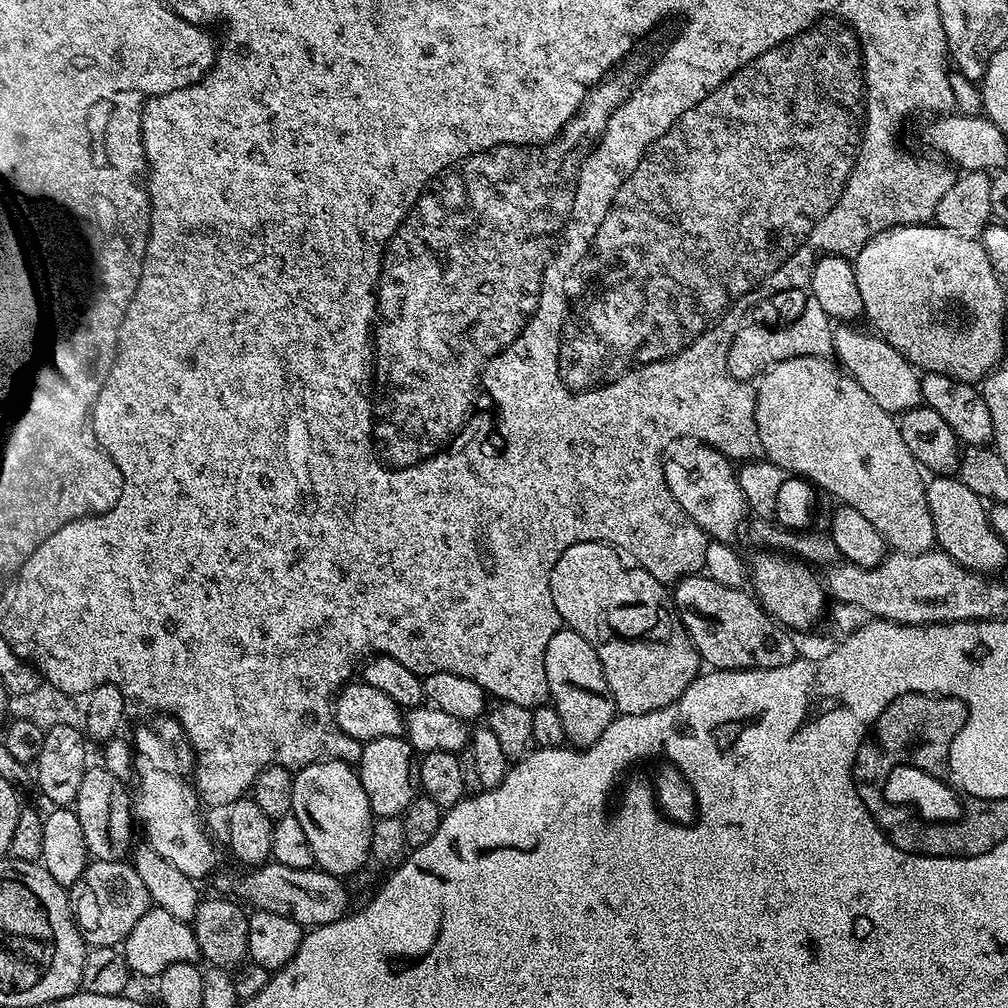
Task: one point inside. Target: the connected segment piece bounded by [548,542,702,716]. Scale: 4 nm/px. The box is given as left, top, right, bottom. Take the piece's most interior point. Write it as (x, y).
(648, 658)

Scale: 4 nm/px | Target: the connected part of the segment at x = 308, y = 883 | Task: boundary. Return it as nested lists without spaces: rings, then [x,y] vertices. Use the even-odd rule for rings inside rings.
[[[265,862],[259,866],[249,867],[245,872],[248,873],[243,876],[240,872],[217,871],[214,876],[216,888],[220,891],[217,893],[228,898],[235,897],[245,905],[253,904],[251,907],[261,912],[282,914],[308,930],[326,926],[330,922],[338,922],[350,911],[350,891],[345,881],[318,867],[294,870],[294,866]]]

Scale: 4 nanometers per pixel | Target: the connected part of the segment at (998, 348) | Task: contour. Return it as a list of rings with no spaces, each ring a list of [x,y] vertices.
[[[935,222],[903,224],[897,228],[888,228],[877,236],[872,236],[870,242],[866,242],[866,246],[862,246],[860,253],[854,258],[854,263],[858,294],[862,294],[864,316],[873,324],[869,325],[921,373],[946,374],[955,380],[976,384],[983,381],[984,377],[1003,361],[1000,359],[1004,356],[1004,296],[1006,296],[1006,289],[998,282],[998,278],[994,274],[994,266],[990,266],[990,258],[986,258],[986,250],[980,245],[979,239],[962,238],[962,234],[958,234],[954,230],[946,230]]]

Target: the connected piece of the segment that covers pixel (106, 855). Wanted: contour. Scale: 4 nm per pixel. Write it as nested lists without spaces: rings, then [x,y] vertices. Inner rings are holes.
[[[92,764],[85,769],[82,783],[78,788],[74,811],[78,822],[82,822],[82,834],[86,834],[86,846],[89,857],[97,860],[122,860],[129,855],[133,847],[132,824],[134,828],[134,812],[132,809],[132,798],[125,790],[127,788],[123,781],[120,781],[106,769],[102,764]]]

